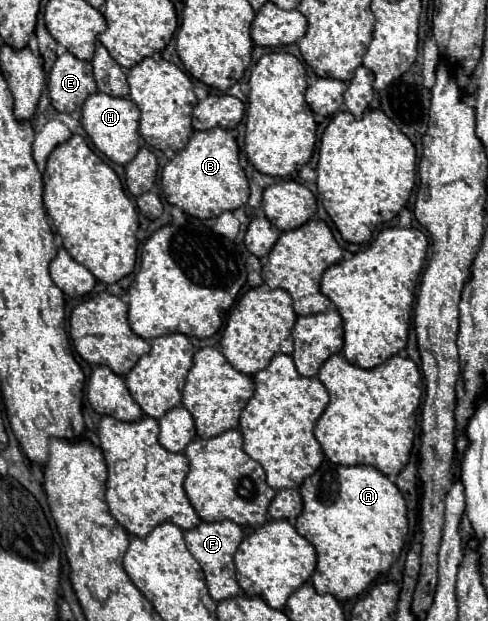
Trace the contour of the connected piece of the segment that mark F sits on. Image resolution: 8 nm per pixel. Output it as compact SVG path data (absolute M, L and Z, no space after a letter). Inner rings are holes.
M213 521L213 523L199 523L197 527L185 531L185 543L189 553L199 561L205 579L207 579L207 587L209 587L209 595L215 601L223 601L229 597L235 597L241 593L241 587L235 579L235 563L233 563L233 553L237 551L239 543L243 539L243 529L233 523L233 521Z

